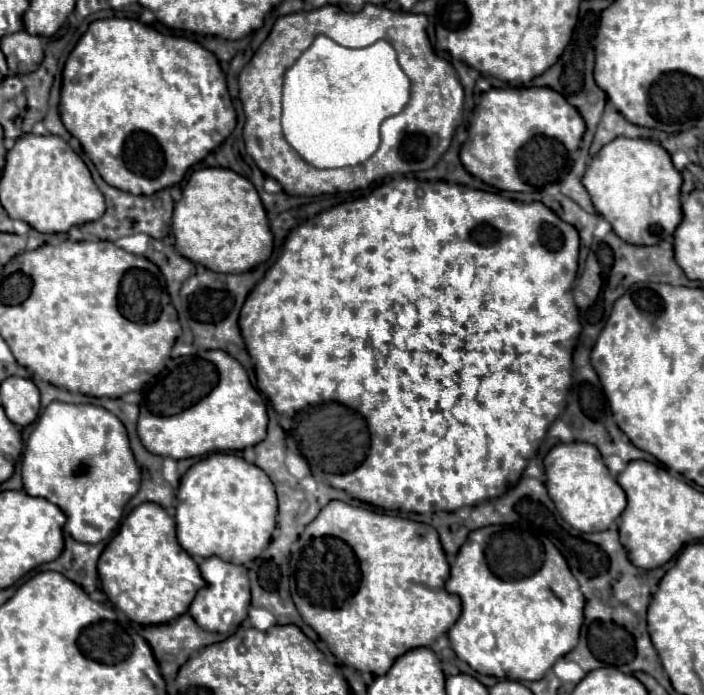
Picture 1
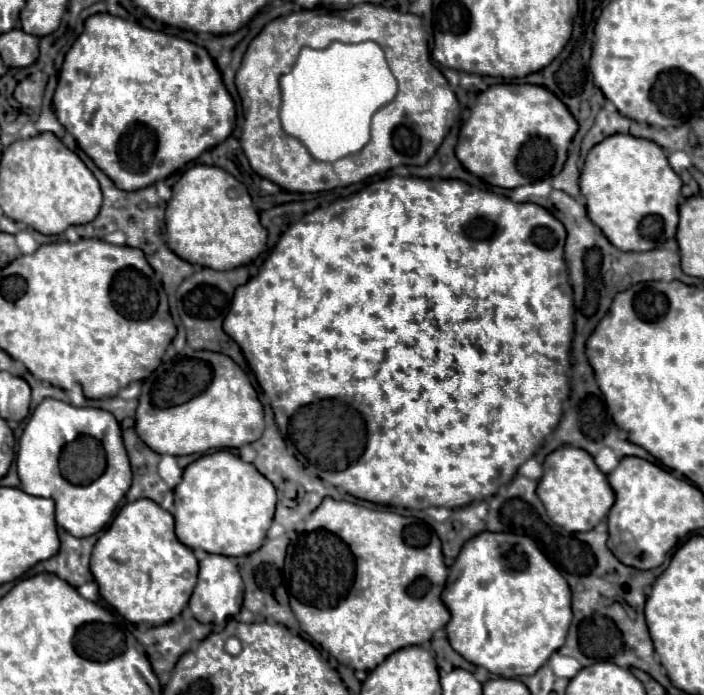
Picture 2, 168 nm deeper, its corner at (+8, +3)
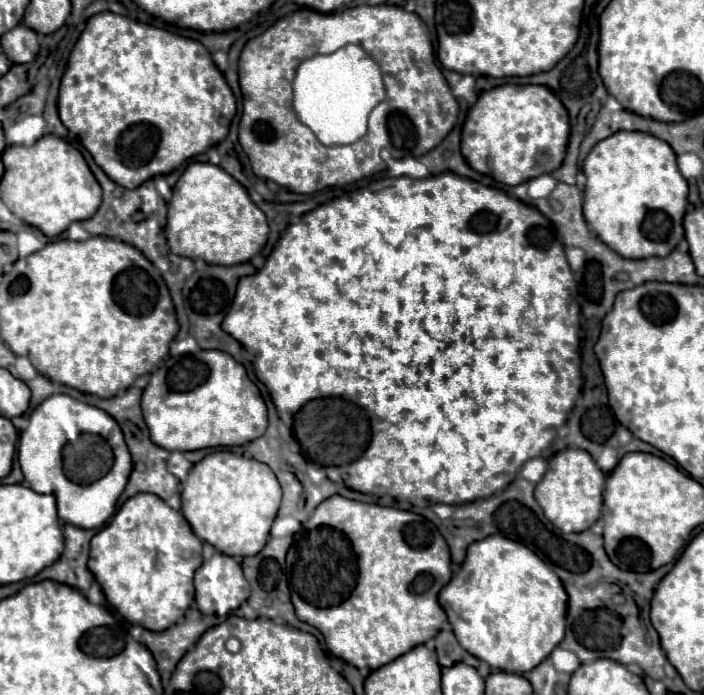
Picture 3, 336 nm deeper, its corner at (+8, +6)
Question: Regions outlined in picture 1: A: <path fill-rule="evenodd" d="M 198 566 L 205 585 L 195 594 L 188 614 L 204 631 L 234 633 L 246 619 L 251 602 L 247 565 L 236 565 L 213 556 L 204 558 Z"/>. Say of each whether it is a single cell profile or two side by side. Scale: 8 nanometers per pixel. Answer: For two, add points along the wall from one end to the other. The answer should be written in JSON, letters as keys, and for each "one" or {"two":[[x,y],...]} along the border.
{"A":"one"}

